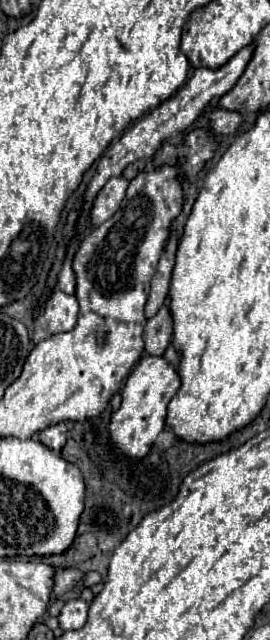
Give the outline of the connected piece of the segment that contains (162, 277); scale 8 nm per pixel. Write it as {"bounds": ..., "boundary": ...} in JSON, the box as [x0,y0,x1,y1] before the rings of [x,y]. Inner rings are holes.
{"bounds":[146,240,176,318],"boundary":[[[170,240],[166,244],[166,250],[160,258],[158,270],[150,282],[150,294],[148,294],[148,302],[146,302],[146,318],[156,316],[156,312],[160,310],[160,306],[164,304],[164,298],[168,296],[170,290],[170,278],[172,278],[172,268],[174,268],[174,254],[176,254],[176,244]]]}

